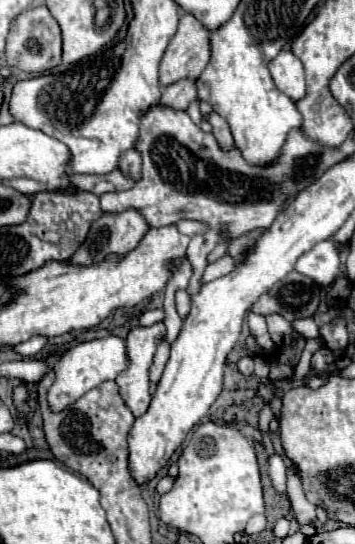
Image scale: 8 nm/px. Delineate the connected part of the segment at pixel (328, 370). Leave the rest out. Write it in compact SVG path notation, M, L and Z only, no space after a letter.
M320 348L320 350L312 356L312 368L314 368L318 374L332 374L332 372L336 372L336 358L334 358L332 350Z

